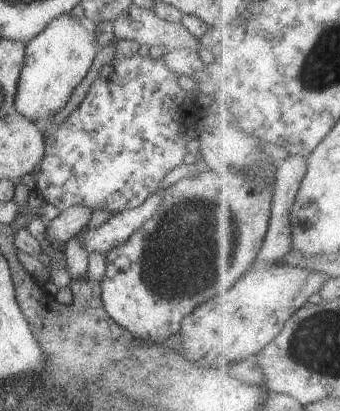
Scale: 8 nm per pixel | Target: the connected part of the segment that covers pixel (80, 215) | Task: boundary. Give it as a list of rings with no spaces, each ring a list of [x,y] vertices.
[[[73,206],[65,210],[54,220],[47,221],[46,234],[59,247],[77,237],[90,222],[92,212],[85,206]]]

